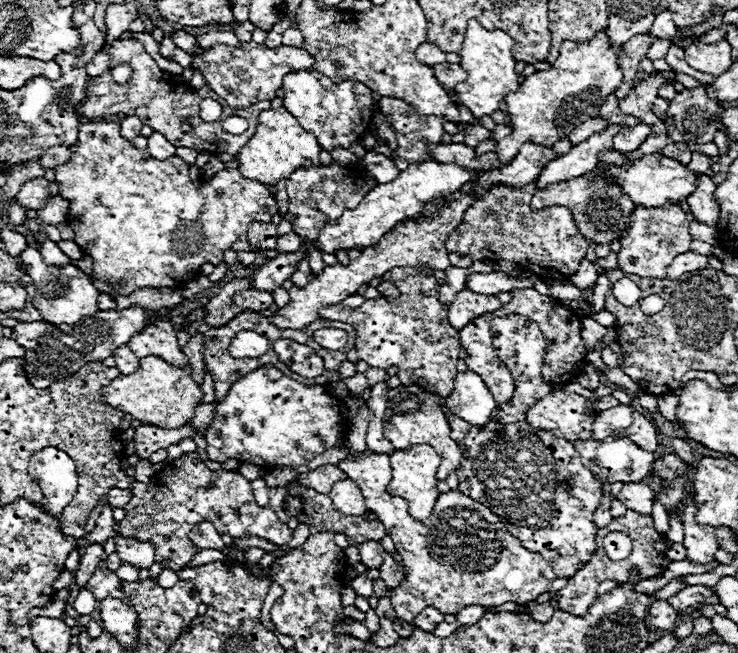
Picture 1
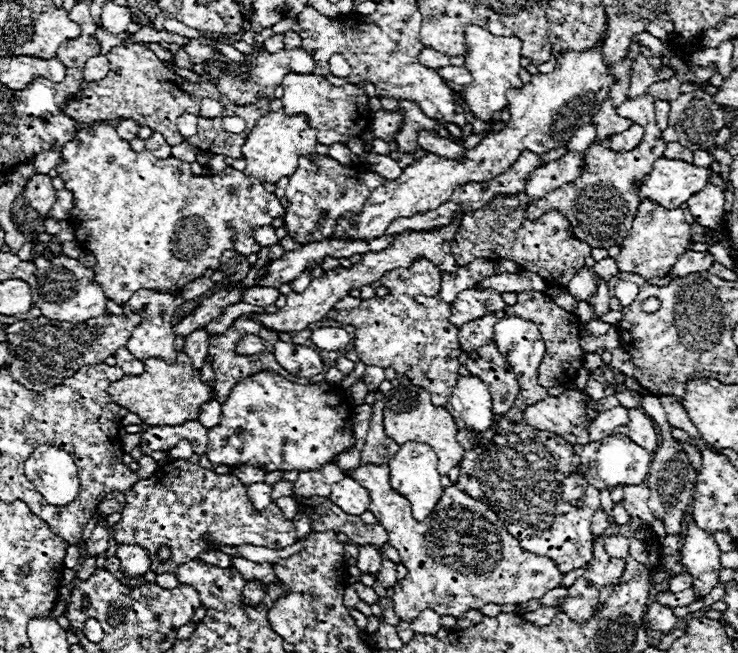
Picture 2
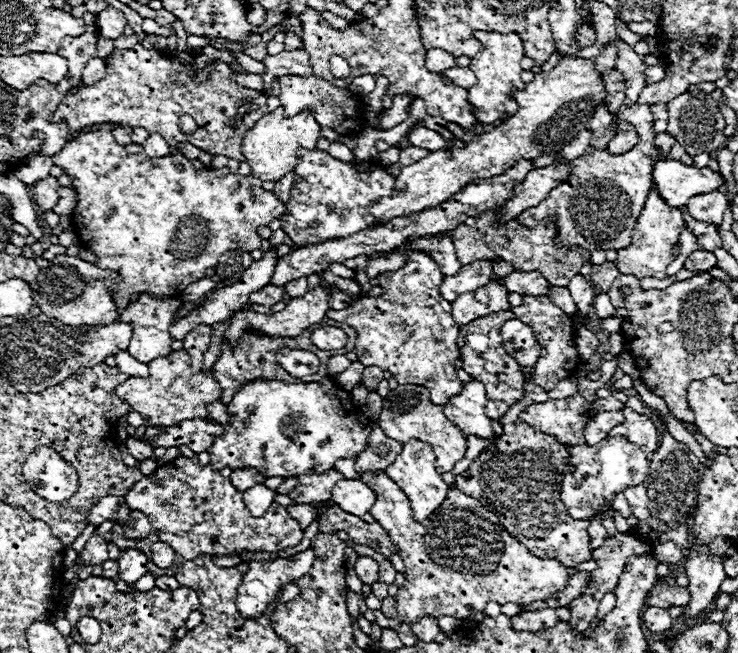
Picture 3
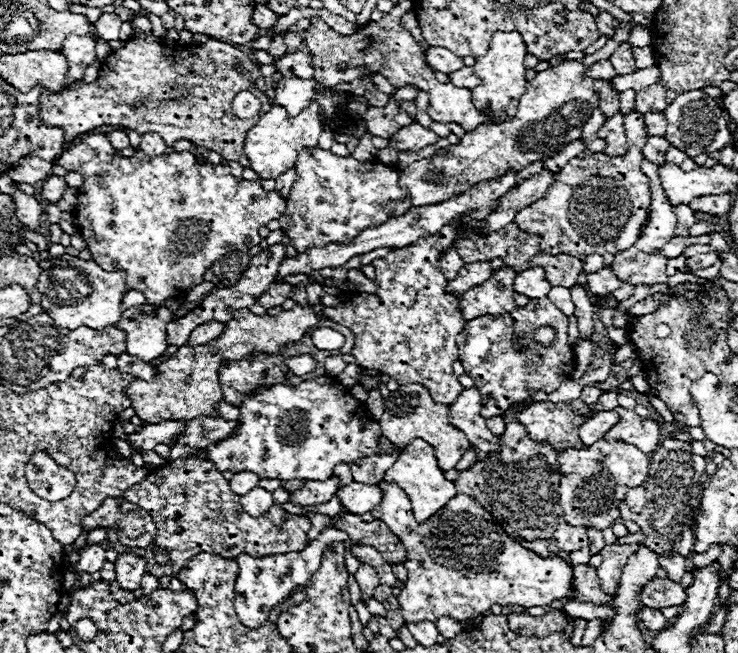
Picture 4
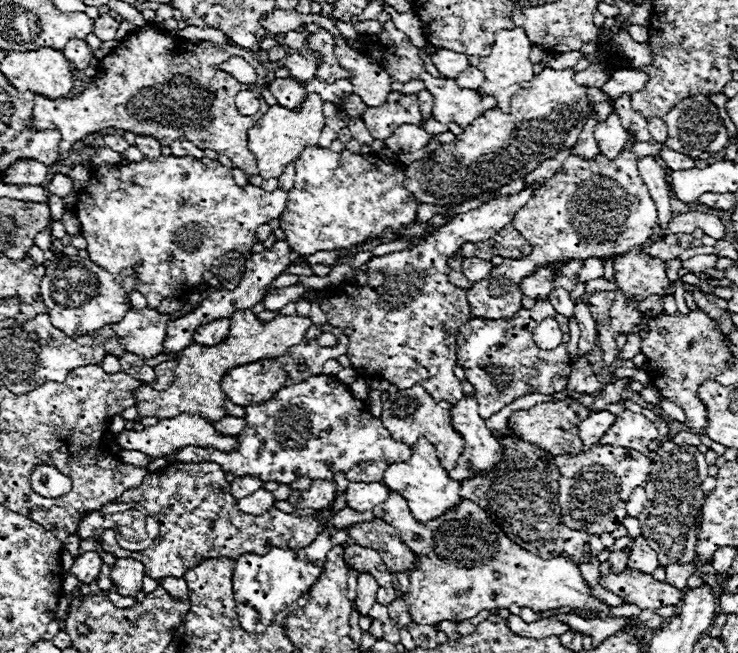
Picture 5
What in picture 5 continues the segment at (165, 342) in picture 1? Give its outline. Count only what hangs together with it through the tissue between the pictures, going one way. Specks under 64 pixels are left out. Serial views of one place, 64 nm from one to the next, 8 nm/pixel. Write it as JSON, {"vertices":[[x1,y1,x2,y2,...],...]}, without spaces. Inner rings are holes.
{"vertices":[[130,308,124,312,120,322,112,324,112,330,116,330,120,342,124,342,126,352,146,360,164,350,168,322,170,314,162,314,156,308]]}

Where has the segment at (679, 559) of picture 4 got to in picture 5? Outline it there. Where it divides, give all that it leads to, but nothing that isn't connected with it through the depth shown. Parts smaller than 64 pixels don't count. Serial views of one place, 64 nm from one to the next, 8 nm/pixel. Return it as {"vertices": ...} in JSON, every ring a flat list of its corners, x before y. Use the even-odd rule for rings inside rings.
{"vertices":[[668,564,668,566,664,566,664,570,666,570,666,576,668,576,666,582,676,586,676,588,680,588,680,590,686,588,688,576,694,574,694,566,692,564]]}

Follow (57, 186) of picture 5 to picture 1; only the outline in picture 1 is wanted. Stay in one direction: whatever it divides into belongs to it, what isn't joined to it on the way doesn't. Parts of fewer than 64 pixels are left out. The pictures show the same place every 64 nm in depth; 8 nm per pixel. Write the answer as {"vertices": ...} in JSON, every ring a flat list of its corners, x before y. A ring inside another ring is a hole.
{"vertices":[[40,178,40,180,30,180,28,184,24,184,18,194,14,196,14,200,28,208,28,210,38,210,44,206,44,202,50,198,50,192,48,192,48,180]]}

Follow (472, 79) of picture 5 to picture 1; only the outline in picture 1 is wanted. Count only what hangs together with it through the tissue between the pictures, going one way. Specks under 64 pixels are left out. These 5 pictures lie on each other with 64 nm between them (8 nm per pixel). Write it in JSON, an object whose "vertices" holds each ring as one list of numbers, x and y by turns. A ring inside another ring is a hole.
{"vertices":[[434,64,432,72,434,72,436,80,440,80,444,90,452,90,458,82,462,82,466,78,466,72,458,64]]}

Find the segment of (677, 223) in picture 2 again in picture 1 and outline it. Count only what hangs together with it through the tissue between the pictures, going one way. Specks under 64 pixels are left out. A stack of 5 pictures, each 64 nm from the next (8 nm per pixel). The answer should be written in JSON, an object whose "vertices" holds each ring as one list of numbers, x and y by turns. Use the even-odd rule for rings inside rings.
{"vertices":[[678,204,660,206,660,208,636,208,630,216,628,230,620,238,620,252,618,252,618,266,624,268,624,272,638,274,642,278,664,278,666,268,670,262,690,250,690,230,688,220]]}

